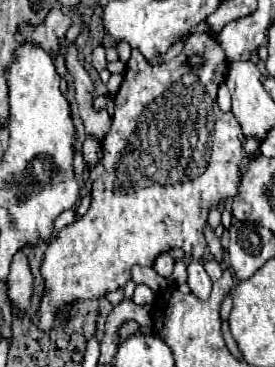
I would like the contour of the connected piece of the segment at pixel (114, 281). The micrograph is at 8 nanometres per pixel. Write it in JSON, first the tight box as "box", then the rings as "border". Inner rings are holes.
{"box":[37,33,243,331],"border":[[[209,33],[191,35],[187,39],[187,43],[185,43],[183,53],[177,55],[175,59],[171,59],[169,63],[161,63],[161,65],[149,65],[145,61],[145,57],[141,57],[141,53],[137,53],[137,49],[133,51],[133,55],[131,55],[131,59],[129,59],[129,63],[125,67],[125,77],[123,77],[121,89],[115,95],[115,113],[111,117],[111,129],[107,131],[107,135],[101,141],[103,157],[89,169],[89,179],[93,183],[93,189],[91,189],[91,207],[73,225],[61,229],[59,235],[49,243],[49,247],[45,251],[43,265],[41,265],[41,277],[45,281],[45,293],[43,293],[41,303],[39,303],[39,325],[37,325],[39,331],[51,331],[51,329],[61,327],[63,321],[71,319],[71,307],[79,299],[99,299],[99,297],[103,297],[103,295],[107,295],[111,291],[123,289],[125,283],[131,279],[131,267],[133,265],[151,267],[153,261],[157,259],[157,255],[163,253],[163,251],[169,251],[173,247],[179,247],[179,249],[185,251],[185,255],[189,259],[201,259],[205,255],[207,243],[203,245],[203,233],[201,231],[203,231],[203,225],[207,221],[209,207],[211,205],[219,205],[219,201],[223,201],[227,197],[233,197],[237,193],[237,187],[239,187],[239,181],[241,181],[241,175],[239,175],[239,167],[237,165],[239,165],[239,159],[243,157],[243,141],[241,141],[243,131],[241,131],[241,125],[237,125],[237,119],[231,113],[223,113],[217,107],[217,87],[219,87],[219,83],[225,81],[227,69],[229,69],[229,63],[225,61],[225,53],[217,45],[215,37],[209,35]],[[193,53],[205,57],[205,65],[201,69],[189,69],[189,67],[185,67],[185,57],[187,55],[193,55]]]}

